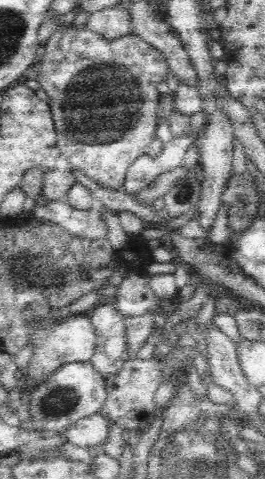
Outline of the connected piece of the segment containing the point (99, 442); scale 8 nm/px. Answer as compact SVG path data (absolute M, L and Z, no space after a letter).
M99 413L90 415L86 419L76 421L63 434L67 441L78 447L102 447L110 433L110 421Z

